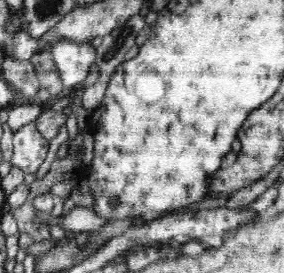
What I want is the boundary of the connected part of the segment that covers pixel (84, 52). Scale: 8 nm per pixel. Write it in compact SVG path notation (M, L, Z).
M60 40L48 50L53 56L60 80L67 92L80 82L84 82L90 72L90 66L96 60L97 51L91 42L73 42Z

